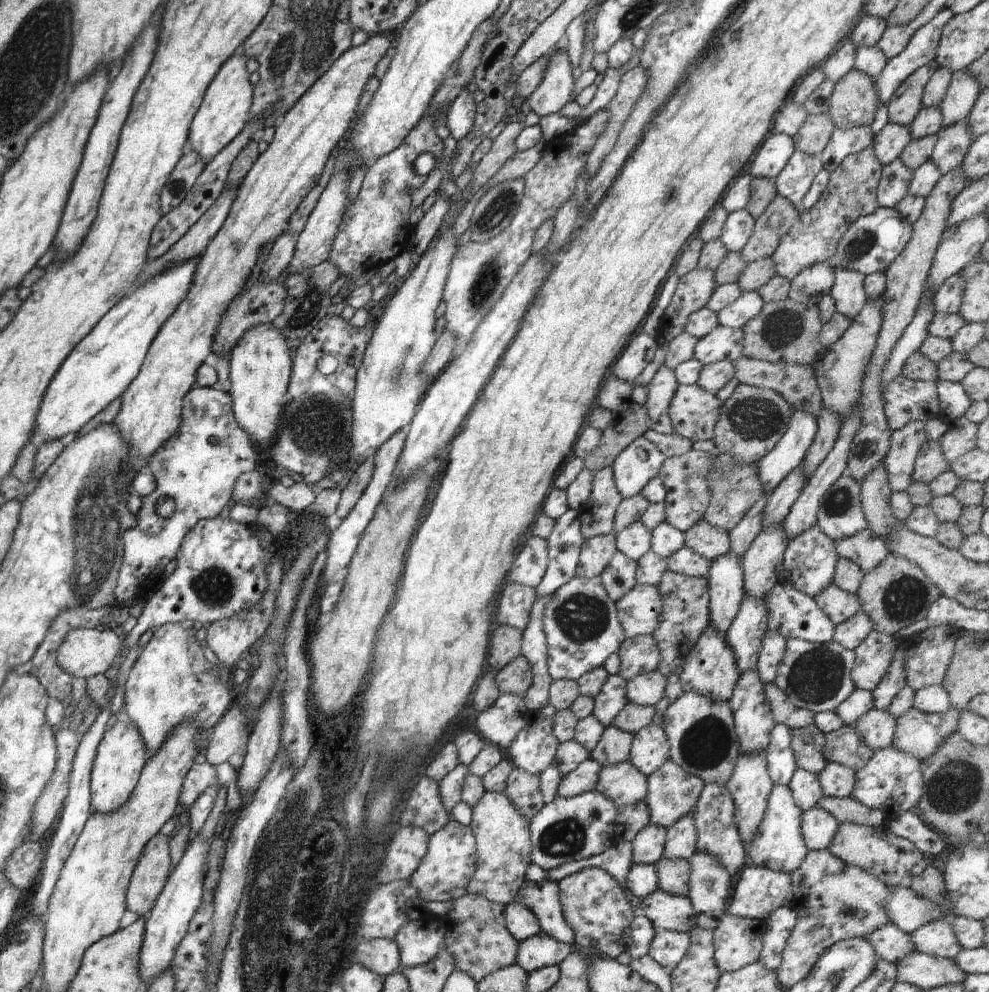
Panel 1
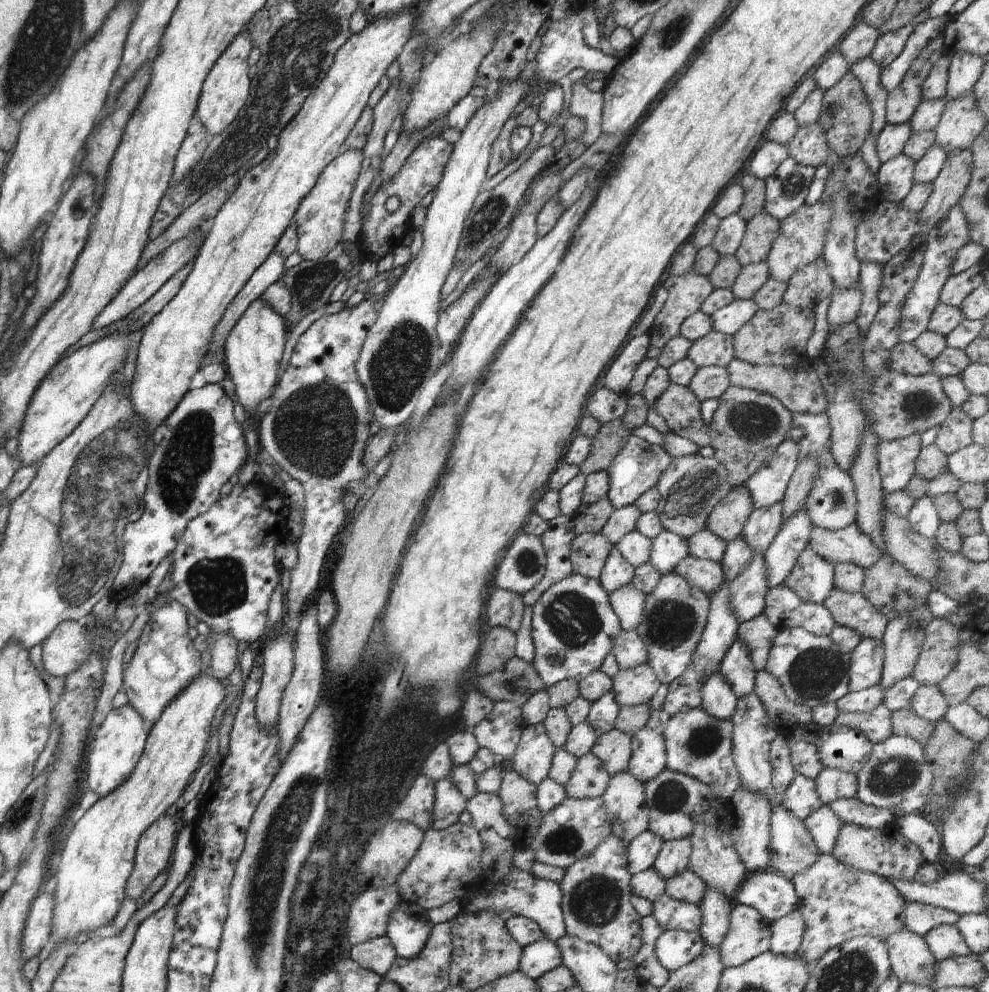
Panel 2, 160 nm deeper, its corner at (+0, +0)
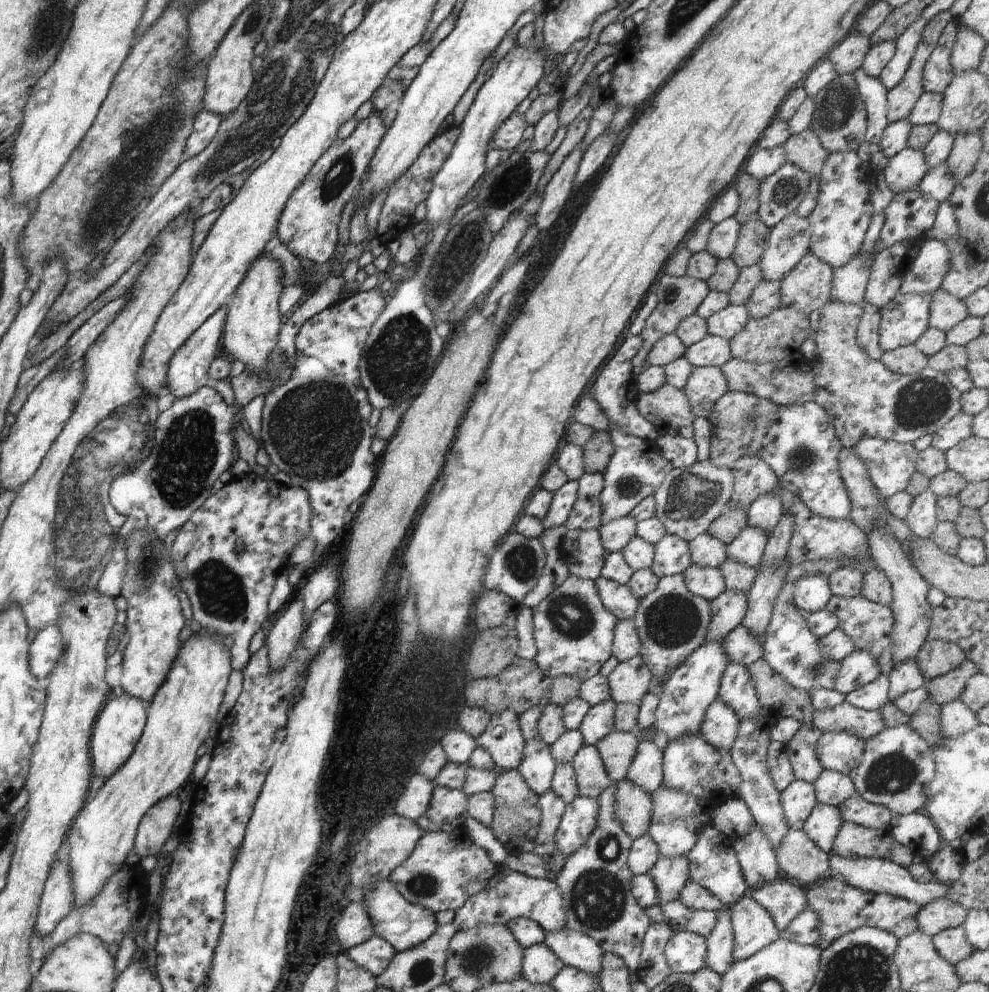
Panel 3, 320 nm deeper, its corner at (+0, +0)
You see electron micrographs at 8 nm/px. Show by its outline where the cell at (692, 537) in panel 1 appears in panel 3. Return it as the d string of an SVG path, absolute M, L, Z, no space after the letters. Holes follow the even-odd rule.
M710 534L696 536L688 542L690 556L693 564L719 568L727 560L727 545L719 542Z

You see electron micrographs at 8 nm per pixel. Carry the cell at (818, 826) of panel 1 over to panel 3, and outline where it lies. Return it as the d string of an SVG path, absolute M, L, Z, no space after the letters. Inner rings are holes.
M818 803L806 820L803 830L822 852L830 854L842 822L837 807Z

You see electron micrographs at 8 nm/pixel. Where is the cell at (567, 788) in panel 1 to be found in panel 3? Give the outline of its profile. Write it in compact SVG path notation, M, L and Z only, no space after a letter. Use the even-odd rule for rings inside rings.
M582 746L571 764L576 774L579 797L597 799L608 786L611 786L612 780L608 778L595 746Z

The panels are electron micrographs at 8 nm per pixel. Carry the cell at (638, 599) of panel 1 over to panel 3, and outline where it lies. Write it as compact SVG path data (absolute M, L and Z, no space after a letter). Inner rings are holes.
M602 577L596 578L594 584L602 604L618 621L633 620L638 611L639 599L627 585L616 584Z

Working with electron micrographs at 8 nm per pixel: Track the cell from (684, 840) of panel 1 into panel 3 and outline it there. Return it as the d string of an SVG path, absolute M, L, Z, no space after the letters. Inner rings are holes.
M686 854L684 856L676 856L676 858L658 858L658 861L652 866L649 874L654 880L656 888L658 888L658 895L660 896L659 904L666 904L670 900L678 900L680 890L686 886L686 882L689 880L688 866L688 856Z

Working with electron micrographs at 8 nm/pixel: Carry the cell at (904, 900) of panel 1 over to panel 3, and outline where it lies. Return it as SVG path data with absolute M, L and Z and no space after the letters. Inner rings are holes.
M942 898L922 906L920 912L916 914L916 922L918 922L918 931L934 937L944 930L963 926L966 916L967 911L964 906Z

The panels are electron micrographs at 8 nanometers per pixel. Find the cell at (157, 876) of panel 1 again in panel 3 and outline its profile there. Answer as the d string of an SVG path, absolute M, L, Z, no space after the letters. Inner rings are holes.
M170 794L152 806L142 818L135 837L134 849L140 857L161 856L160 850L175 829L180 814L181 800Z

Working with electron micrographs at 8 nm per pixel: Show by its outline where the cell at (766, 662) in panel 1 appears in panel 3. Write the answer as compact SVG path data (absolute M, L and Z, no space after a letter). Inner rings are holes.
M739 625L724 640L724 651L729 662L738 662L742 666L752 666L754 662L763 659L765 638L754 636L746 626Z

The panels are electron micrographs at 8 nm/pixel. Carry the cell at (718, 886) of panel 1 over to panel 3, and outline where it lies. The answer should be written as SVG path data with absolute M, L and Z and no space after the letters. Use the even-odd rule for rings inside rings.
M725 906L716 912L716 926L706 937L707 958L706 964L717 974L724 975L734 961L733 927L731 915Z

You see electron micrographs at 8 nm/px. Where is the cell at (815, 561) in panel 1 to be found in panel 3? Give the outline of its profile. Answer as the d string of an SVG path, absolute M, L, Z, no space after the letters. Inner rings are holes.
M806 574L794 582L794 598L797 609L817 612L826 609L833 596L828 586L828 576L824 574Z

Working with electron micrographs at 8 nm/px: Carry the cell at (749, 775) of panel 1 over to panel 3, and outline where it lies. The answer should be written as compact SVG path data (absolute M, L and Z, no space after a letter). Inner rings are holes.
M758 824L750 828L747 836L735 839L732 848L750 891L781 876L774 848Z

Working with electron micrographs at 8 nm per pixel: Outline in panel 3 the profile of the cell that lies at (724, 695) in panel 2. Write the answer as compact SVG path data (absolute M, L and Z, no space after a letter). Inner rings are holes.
M714 698L714 702L706 708L703 720L700 730L706 742L718 750L730 750L739 724L734 710L720 698Z

